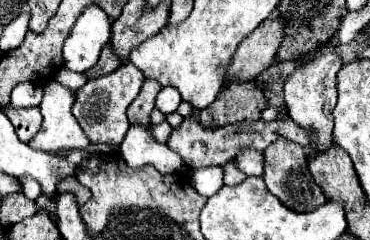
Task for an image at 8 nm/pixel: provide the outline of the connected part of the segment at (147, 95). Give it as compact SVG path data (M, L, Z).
M146 79L142 85L142 91L128 107L128 119L130 123L150 123L150 111L154 109L154 99L162 85L158 81Z

